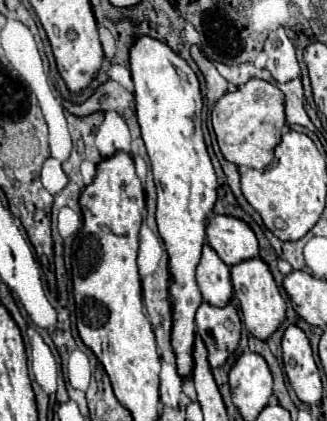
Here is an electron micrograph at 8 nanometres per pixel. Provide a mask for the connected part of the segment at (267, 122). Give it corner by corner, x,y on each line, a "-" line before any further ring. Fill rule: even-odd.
250,79
234,93
226,93
212,109
212,127
218,139
218,147
224,159
238,167
268,167
274,157
274,149
280,143
280,131
284,125
284,93
276,85
262,79

